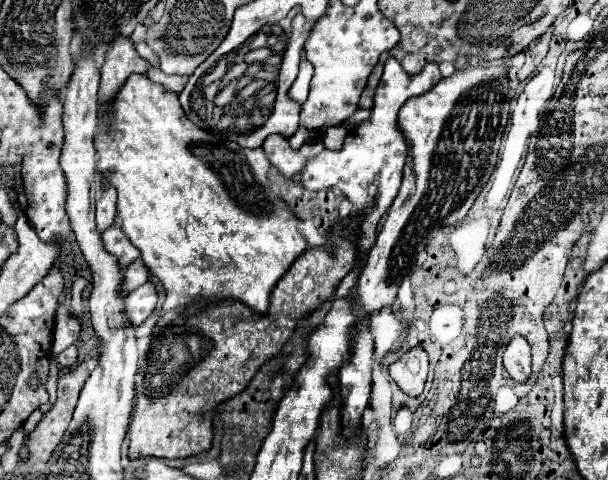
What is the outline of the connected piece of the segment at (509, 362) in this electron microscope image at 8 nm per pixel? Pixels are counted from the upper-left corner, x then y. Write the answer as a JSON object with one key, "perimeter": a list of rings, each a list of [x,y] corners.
{"perimeter":[[[514,335],[504,351],[504,367],[516,381],[530,377],[530,345],[522,335]]]}

